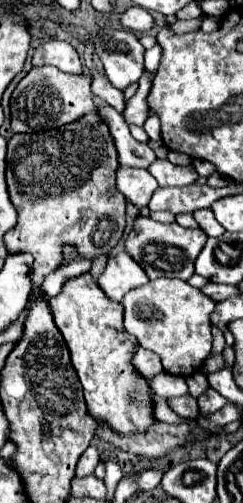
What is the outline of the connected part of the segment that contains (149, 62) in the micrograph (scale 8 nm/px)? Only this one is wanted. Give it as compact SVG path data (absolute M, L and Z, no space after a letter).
M155 44L151 50L147 50L144 56L144 68L147 70L157 70L161 62L161 46Z

